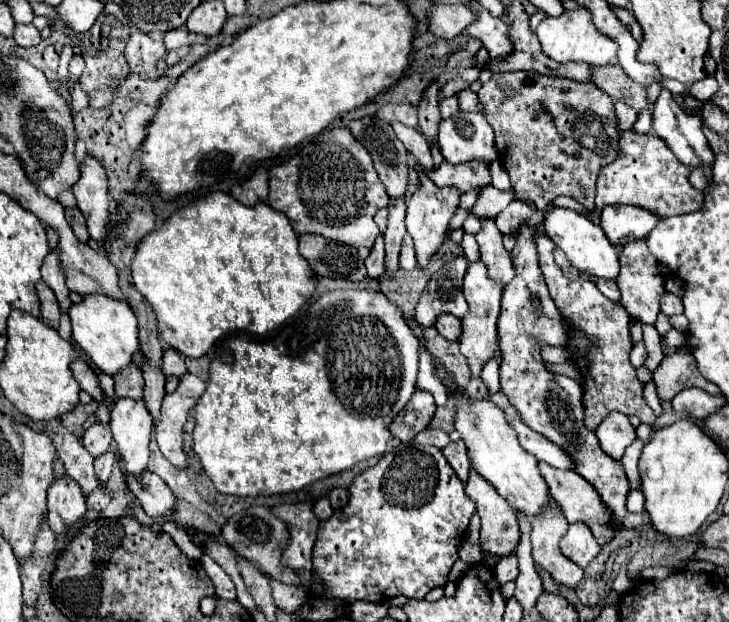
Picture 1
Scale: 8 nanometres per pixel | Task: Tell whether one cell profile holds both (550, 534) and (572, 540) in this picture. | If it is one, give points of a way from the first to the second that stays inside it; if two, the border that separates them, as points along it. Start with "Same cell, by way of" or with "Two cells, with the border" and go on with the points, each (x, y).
Two cells, with the border (569, 523), (568, 531), (560, 540), (560, 550), (562, 554), (565, 554), (570, 560), (573, 560), (584, 569)

